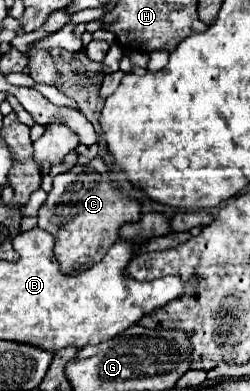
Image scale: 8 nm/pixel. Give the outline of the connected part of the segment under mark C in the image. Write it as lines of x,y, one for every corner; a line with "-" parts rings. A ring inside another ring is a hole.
67,171
61,175
55,175
53,179
53,189
47,197
47,201
39,209
39,227
53,233
57,243
55,243
55,257
61,263
61,269
65,273
71,273
79,265
89,265
91,261
99,261
107,249
119,239
119,229
125,223
135,223
141,217
141,203
137,199
125,197
123,191
119,191
111,181
95,181
97,171

